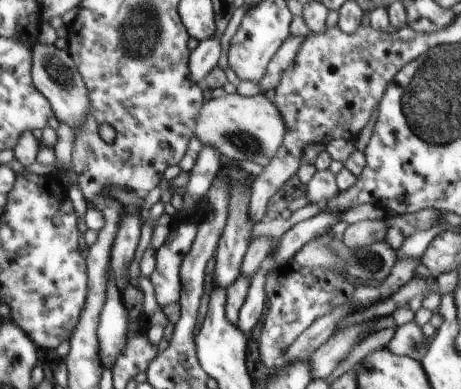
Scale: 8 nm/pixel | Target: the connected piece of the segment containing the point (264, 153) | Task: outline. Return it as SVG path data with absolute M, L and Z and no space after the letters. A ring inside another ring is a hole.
M236 93L204 102L195 128L204 145L218 149L221 154L234 160L250 160L265 167L283 145L287 132L285 120L276 105L262 93L245 97Z

